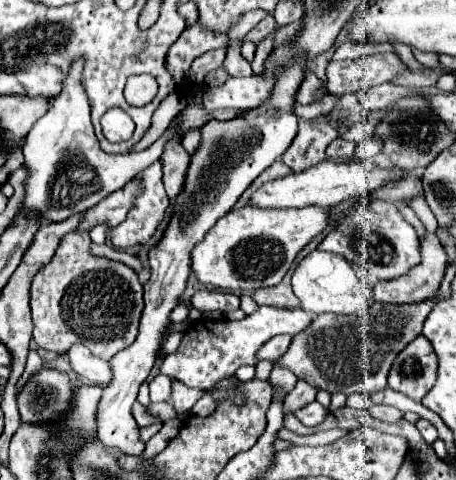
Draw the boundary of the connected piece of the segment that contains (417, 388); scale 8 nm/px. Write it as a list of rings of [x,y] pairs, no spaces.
[[[421,334],[399,352],[391,366],[389,388],[399,390],[421,402],[437,380],[437,354],[431,342]]]

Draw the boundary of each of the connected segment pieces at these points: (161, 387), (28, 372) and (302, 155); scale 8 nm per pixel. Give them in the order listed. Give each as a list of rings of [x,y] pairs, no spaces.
[[[157,374],[153,380],[149,380],[149,392],[151,392],[151,402],[169,400],[171,380],[167,376],[163,376],[163,374]]]
[[[31,350],[29,352],[29,358],[27,358],[27,364],[25,364],[25,372],[19,376],[19,380],[17,380],[17,394],[21,392],[21,388],[27,384],[27,380],[35,374],[35,372],[39,372],[39,366],[43,366],[43,360],[39,358],[39,354],[35,352],[35,350]]]
[[[299,122],[299,132],[283,154],[283,162],[291,166],[291,170],[303,170],[319,160],[325,160],[325,148],[339,136],[333,126],[327,122],[319,122],[319,126],[311,126],[309,122]]]

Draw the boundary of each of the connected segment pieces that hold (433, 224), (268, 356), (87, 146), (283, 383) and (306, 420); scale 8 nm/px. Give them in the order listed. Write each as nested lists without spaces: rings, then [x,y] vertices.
[[[423,194],[413,196],[413,198],[411,198],[411,202],[409,202],[409,206],[413,208],[413,212],[417,214],[417,218],[425,224],[425,228],[427,228],[429,232],[437,232],[437,220],[435,220],[433,212],[429,210],[429,206],[427,206],[427,202],[425,202],[425,196],[423,196]]]
[[[275,336],[271,340],[267,340],[259,350],[257,350],[257,360],[269,360],[269,362],[275,362],[279,360],[287,348],[291,344],[291,336]]]
[[[83,58],[71,62],[69,72],[63,80],[63,90],[51,100],[51,108],[43,118],[39,118],[39,122],[35,122],[23,144],[25,166],[29,168],[23,206],[37,208],[41,212],[41,218],[51,222],[93,208],[97,202],[107,198],[107,194],[115,192],[127,180],[151,166],[161,156],[163,144],[167,140],[167,134],[163,134],[153,146],[143,152],[105,154],[93,134],[91,110],[85,88],[81,84],[83,66]]]
[[[277,362],[273,364],[273,372],[271,372],[271,378],[269,378],[273,384],[277,384],[279,388],[283,388],[285,392],[291,392],[291,388],[295,386],[297,382],[297,376],[289,370],[289,368],[283,368],[283,366],[277,366]]]
[[[315,400],[315,402],[307,404],[307,406],[303,406],[301,410],[297,410],[295,416],[303,425],[313,427],[321,423],[328,413],[328,410]]]

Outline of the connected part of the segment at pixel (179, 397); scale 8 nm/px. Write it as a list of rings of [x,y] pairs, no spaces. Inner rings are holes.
[[[173,382],[173,394],[171,394],[171,402],[173,408],[177,410],[177,414],[181,418],[189,418],[193,404],[201,398],[203,391],[195,388],[187,388],[183,382]]]

